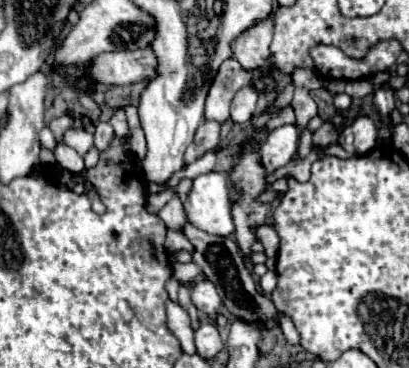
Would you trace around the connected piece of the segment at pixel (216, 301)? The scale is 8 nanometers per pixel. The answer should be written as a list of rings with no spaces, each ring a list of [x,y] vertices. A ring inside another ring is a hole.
[[[203,279],[193,285],[191,301],[199,311],[203,311],[209,317],[215,317],[221,307],[221,297],[217,293],[217,287],[213,287],[213,283],[209,283],[209,279]]]

